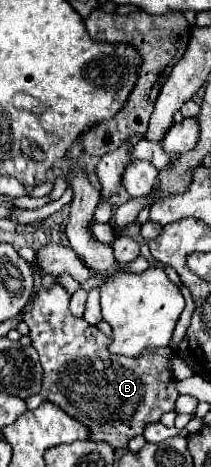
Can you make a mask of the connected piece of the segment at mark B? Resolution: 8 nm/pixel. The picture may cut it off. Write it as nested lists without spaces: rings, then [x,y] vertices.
[[[53,285],[51,289],[39,289],[33,307],[23,315],[43,367],[43,391],[31,397],[31,409],[43,401],[57,403],[65,413],[91,429],[91,441],[105,441],[113,449],[127,447],[129,439],[141,435],[145,425],[157,423],[163,413],[175,407],[177,387],[167,367],[175,351],[157,347],[135,359],[113,355],[109,353],[111,339],[95,325],[73,317],[69,304],[69,294]]]

